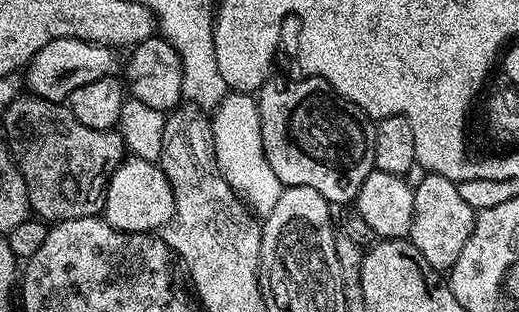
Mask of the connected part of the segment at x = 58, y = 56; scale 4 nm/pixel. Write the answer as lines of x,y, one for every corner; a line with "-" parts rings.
60,38
51,40
24,67
25,82
29,85
28,93
35,98
48,102
64,103
75,92
75,88
83,88
83,84
91,84
91,80
112,75
117,62
113,59
114,51
108,46
96,46
78,38

